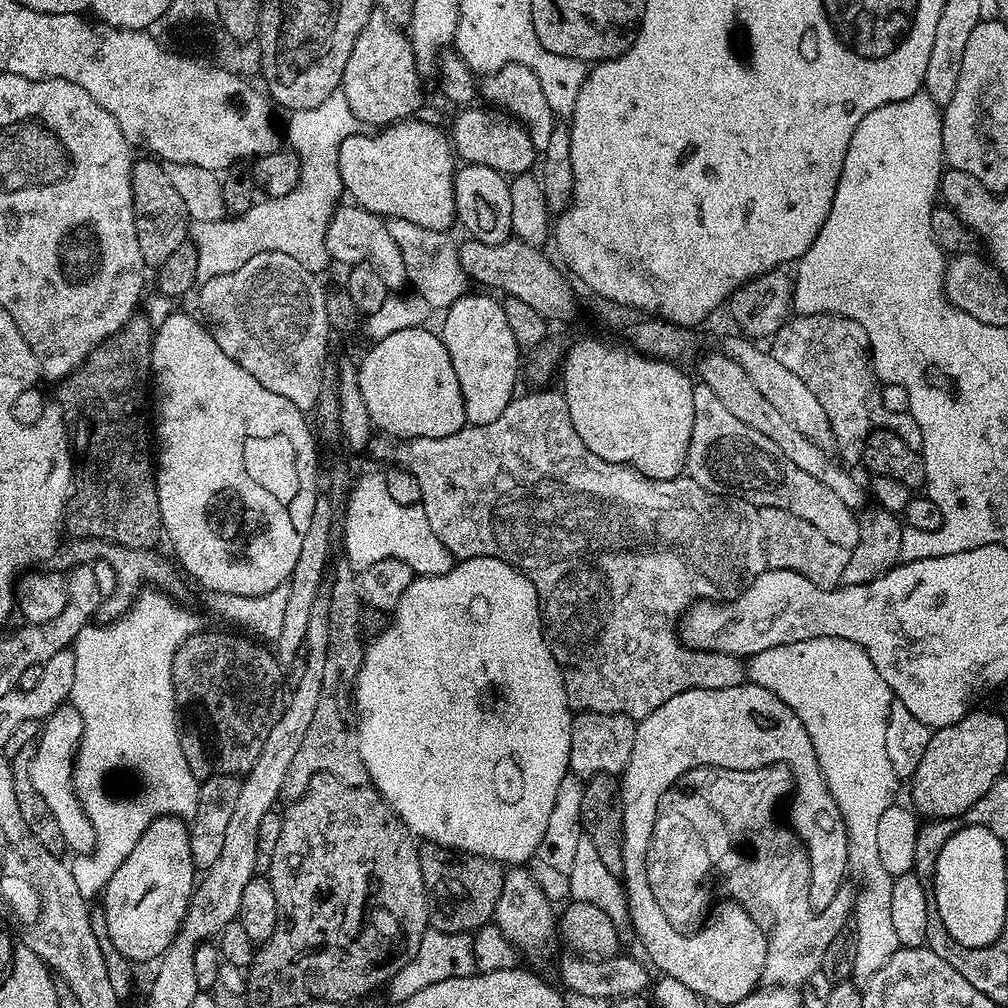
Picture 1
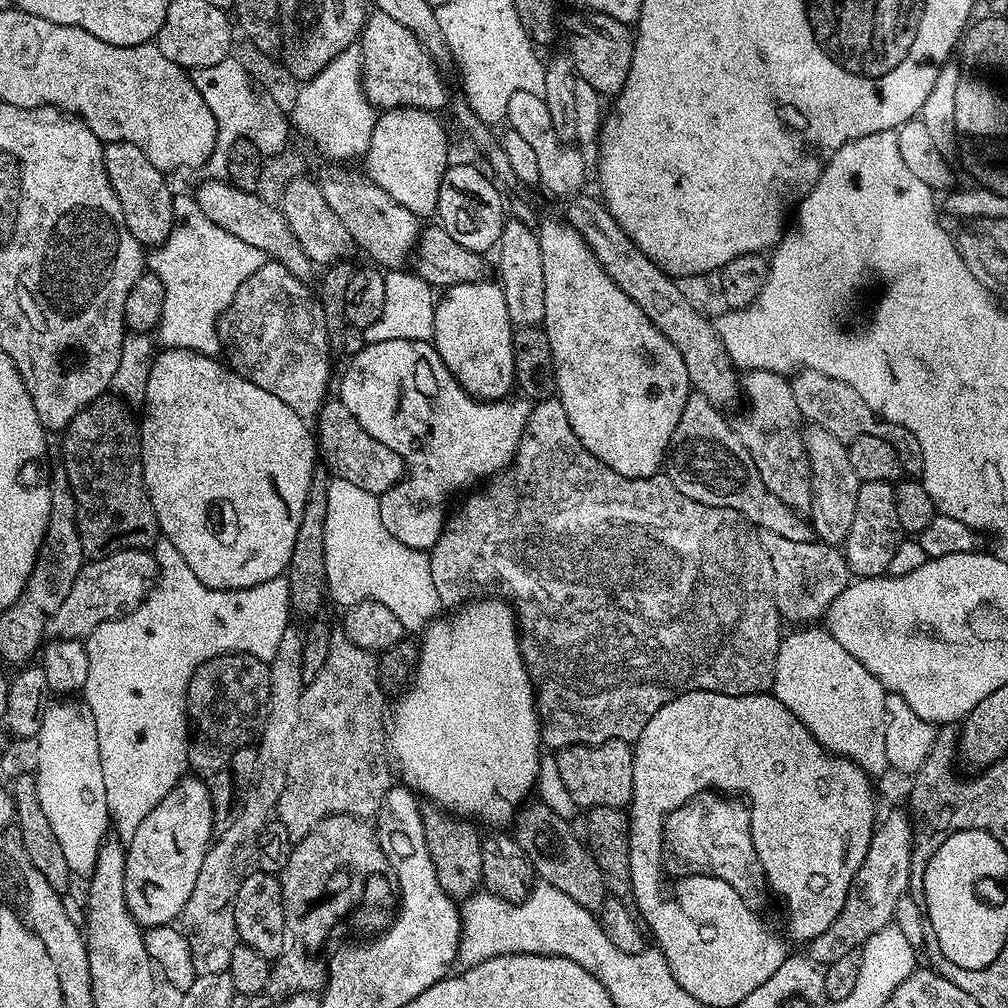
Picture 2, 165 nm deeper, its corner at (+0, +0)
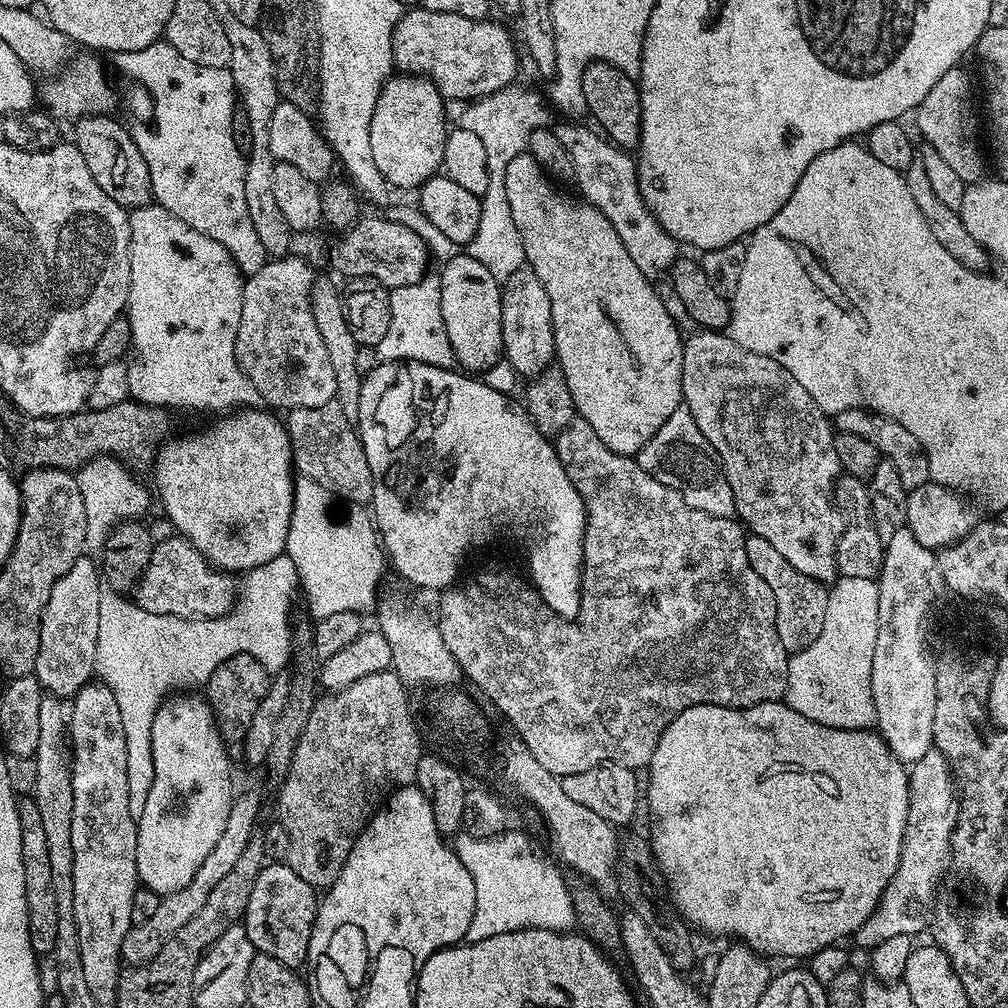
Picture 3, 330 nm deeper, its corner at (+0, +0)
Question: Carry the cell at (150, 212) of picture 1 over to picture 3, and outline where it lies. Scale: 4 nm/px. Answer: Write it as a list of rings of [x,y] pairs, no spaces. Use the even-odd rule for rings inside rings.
[[[112,114],[83,116],[75,121],[73,128],[76,129],[70,140],[76,145],[78,154],[82,154],[94,182],[98,182],[98,186],[102,186],[102,190],[106,190],[106,194],[118,202],[118,206],[125,210],[141,208],[153,203],[150,172],[142,152],[138,150],[135,135],[131,131],[127,132],[114,117]]]

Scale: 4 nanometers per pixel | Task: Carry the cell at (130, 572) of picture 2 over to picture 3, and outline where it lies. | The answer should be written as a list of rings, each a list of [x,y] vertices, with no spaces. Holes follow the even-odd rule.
[[[171,535],[153,547],[150,562],[136,581],[135,604],[150,614],[166,614],[183,620],[213,620],[226,615],[236,603],[237,577],[213,568],[212,563],[183,536]]]

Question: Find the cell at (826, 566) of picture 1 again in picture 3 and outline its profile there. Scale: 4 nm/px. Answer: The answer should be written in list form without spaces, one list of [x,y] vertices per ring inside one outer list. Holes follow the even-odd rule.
[[[749,535],[744,545],[746,558],[754,574],[758,574],[758,578],[762,578],[766,586],[770,586],[770,594],[774,594],[778,642],[782,642],[782,646],[790,654],[806,650],[806,646],[810,646],[816,641],[818,634],[822,634],[829,589],[821,581],[794,570],[794,566],[790,566],[790,562],[782,558],[780,551],[770,546],[766,538]]]

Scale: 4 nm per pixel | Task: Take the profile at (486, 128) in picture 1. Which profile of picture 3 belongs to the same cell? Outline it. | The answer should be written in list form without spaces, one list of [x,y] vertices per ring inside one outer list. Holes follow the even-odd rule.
[[[527,151],[518,154],[518,158],[513,158],[510,166],[506,166],[506,198],[510,201],[510,218],[514,218],[514,226],[518,226],[527,267],[532,269],[538,282],[542,282],[542,286],[546,286],[546,294],[550,294],[554,346],[556,347],[555,363],[566,378],[566,386],[570,386],[576,415],[579,419],[590,422],[594,434],[598,434],[598,438],[602,438],[602,442],[606,442],[606,446],[610,450],[623,456],[635,457],[642,450],[642,446],[646,446],[646,442],[650,442],[650,438],[654,438],[654,434],[658,434],[662,422],[666,422],[666,418],[670,418],[670,414],[674,414],[674,410],[678,410],[682,406],[684,398],[682,354],[684,353],[685,337],[680,336],[680,328],[676,325],[675,318],[668,313],[663,298],[656,293],[656,288],[652,285],[655,283],[646,274],[642,274],[642,270],[638,270],[638,265],[630,259],[630,254],[626,254],[626,246],[622,246],[622,238],[618,238],[614,226],[610,226],[610,218],[606,218],[606,214],[598,211],[593,204],[587,203],[575,195],[573,195],[574,197],[567,196],[566,193],[559,192],[555,186],[557,187],[540,167],[540,163]]]

